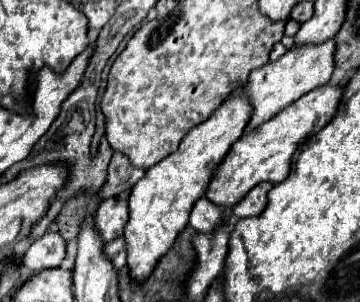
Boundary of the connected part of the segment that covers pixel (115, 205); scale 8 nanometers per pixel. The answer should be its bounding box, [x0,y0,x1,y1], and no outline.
[95,198,129,244]

